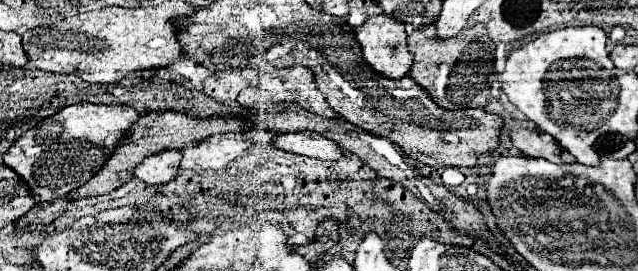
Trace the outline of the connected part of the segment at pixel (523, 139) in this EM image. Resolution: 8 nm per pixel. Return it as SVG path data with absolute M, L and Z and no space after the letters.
M519 128L519 130L515 130L515 132L511 134L511 140L513 140L513 146L519 148L525 156L545 158L545 160L549 160L549 162L563 164L563 162L561 162L561 150L557 148L557 144L543 140L541 134L535 134L535 132L531 132L531 130Z

